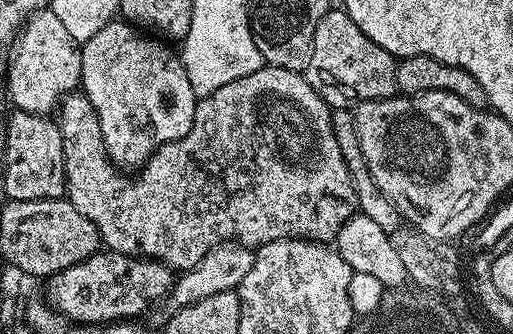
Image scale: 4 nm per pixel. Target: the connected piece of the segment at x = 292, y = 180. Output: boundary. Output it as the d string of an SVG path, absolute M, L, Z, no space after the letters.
M263 64L252 76L240 76L240 80L232 80L232 84L224 84L224 88L216 88L206 98L198 98L195 108L195 120L192 121L191 131L178 140L172 140L160 147L133 176L115 166L106 154L104 140L101 136L100 120L97 119L96 109L83 92L67 94L56 110L58 131L62 137L64 152L64 168L66 169L65 197L76 208L76 212L88 216L92 224L96 224L98 234L102 237L105 249L115 250L121 254L133 254L140 258L154 258L163 262L175 272L190 270L212 248L221 242L240 242L251 248L264 242L275 242L281 238L307 238L310 242L333 243L337 239L340 228L353 218L358 205L358 197L350 179L350 168L346 164L346 155L334 135L334 120L331 107L308 84L308 80L297 70L276 68Z

